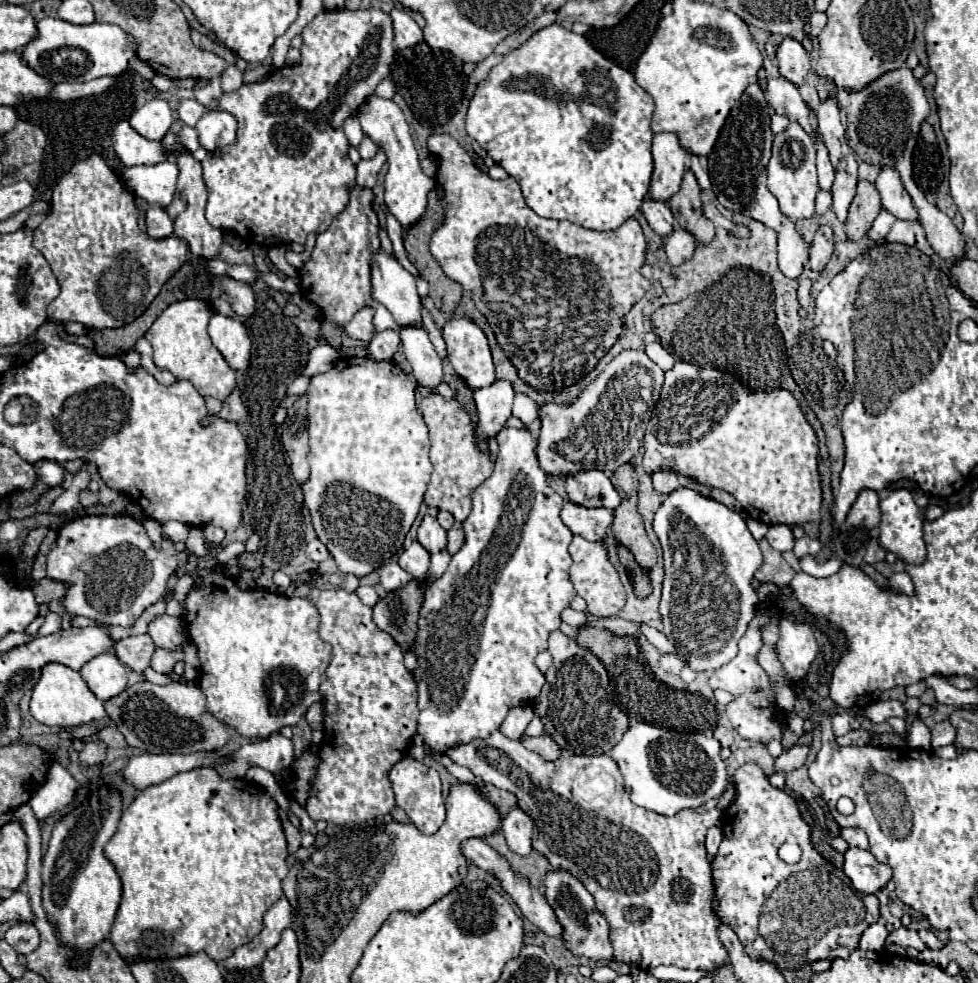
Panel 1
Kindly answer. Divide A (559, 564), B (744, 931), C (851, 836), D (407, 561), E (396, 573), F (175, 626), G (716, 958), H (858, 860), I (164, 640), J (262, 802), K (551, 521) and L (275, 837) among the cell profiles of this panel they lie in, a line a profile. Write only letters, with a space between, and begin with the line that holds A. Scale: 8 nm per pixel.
A K
B
C
D
E
F I
G
H
J L

